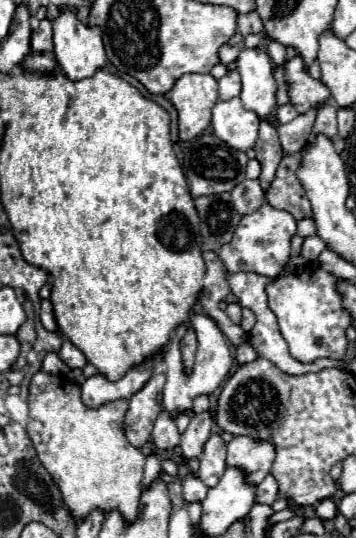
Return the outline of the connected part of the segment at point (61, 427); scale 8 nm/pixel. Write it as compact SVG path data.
M40 369L28 387L28 435L38 451L38 459L58 483L72 515L82 521L92 509L120 509L128 521L138 513L144 455L130 445L124 435L124 415L128 399L116 399L98 409L86 407L80 385L62 375Z

